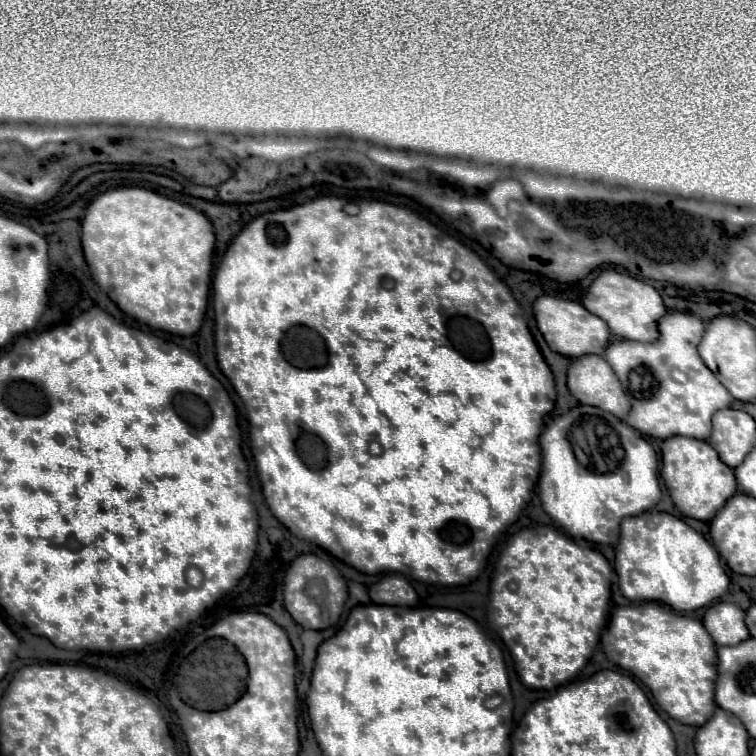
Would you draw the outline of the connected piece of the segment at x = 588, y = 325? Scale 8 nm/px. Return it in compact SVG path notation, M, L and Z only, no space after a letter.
M543 295L535 301L533 313L537 319L537 327L543 333L551 351L561 353L565 357L581 357L581 355L603 355L609 345L609 327L597 315L585 311L581 303L557 299L551 295Z

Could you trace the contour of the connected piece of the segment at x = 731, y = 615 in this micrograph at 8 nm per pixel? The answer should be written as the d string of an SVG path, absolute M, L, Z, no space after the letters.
M719 601L705 611L703 625L717 645L737 645L749 639L749 631L743 619L745 611L741 607Z

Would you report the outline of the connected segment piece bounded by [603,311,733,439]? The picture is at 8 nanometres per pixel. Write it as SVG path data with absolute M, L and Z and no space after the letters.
M667 311L659 319L657 329L659 337L653 343L633 343L627 339L617 339L607 347L603 355L617 373L625 391L629 389L631 371L635 371L641 365L655 371L657 395L639 399L629 393L631 411L625 421L633 429L653 439L669 439L673 435L709 439L713 413L731 407L733 397L725 387L721 387L721 383L717 383L717 377L705 367L705 363L701 363L701 357L697 355L697 343L705 333L705 321L691 313Z

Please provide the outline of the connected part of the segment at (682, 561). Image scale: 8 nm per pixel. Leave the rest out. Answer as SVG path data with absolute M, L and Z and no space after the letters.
M655 509L621 521L615 571L619 575L619 589L627 599L657 601L679 613L709 605L725 595L729 587L729 577L721 567L715 547L683 519Z

